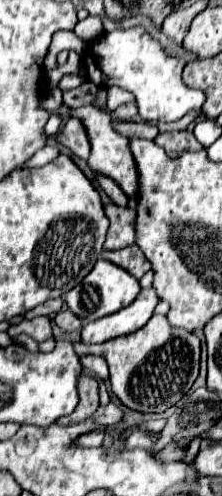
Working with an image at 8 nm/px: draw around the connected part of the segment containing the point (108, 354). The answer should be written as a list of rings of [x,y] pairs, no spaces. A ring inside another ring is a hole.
[[[153,314],[151,320],[133,334],[119,336],[99,346],[73,344],[77,354],[95,354],[107,360],[113,394],[131,410],[143,414],[161,414],[175,406],[199,376],[201,340],[193,332],[173,328],[165,316]]]

